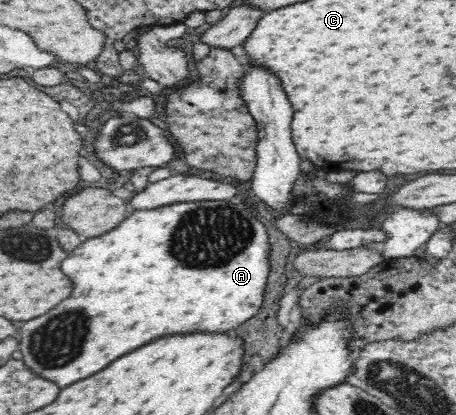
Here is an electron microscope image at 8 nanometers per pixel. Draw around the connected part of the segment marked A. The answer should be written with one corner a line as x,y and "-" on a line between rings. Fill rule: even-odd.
230,200
187,201
163,205
156,209
134,210
115,229
108,230
100,237
83,239
78,249
74,249
72,255
62,261
62,269
74,283
72,295
68,299
64,299
60,305
56,305
56,309
48,311
46,315
24,322
18,335
18,348
24,355
24,363
34,373
40,373
40,377
54,381
58,387
66,387
70,383
86,379
86,377
102,371
108,363
122,357
124,353
130,353
130,351
138,349
140,345
144,345
152,339
158,339
162,335
196,333
196,331
226,333
226,331
236,329
239,325
248,321
248,318
254,317
258,313
258,309
262,307
264,291
267,287
268,275
270,275
270,242
268,242
266,226
258,220
247,204
232,203

